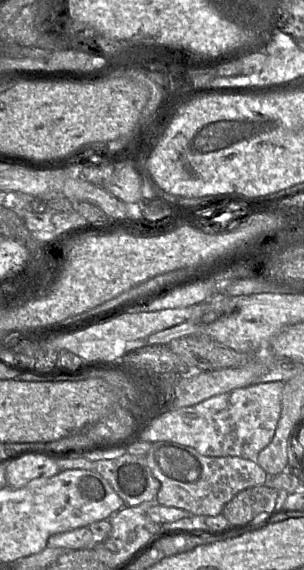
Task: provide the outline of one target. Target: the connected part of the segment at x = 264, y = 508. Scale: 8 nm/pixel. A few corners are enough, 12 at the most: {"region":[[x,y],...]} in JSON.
{"region":[[268,485],[236,494],[222,514],[233,530],[261,523],[276,510]]}

